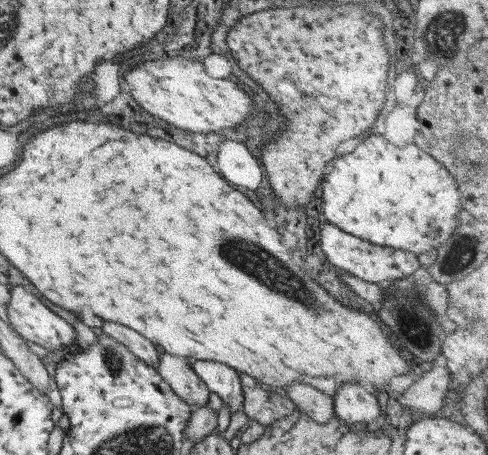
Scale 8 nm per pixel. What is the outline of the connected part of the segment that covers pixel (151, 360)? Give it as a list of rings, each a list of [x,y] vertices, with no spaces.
[[[102,320],[102,326],[99,332],[108,335],[128,349],[138,360],[141,360],[148,366],[155,367],[159,361],[160,350],[156,346],[152,346],[144,336],[136,334],[134,330],[128,330],[120,324]]]

